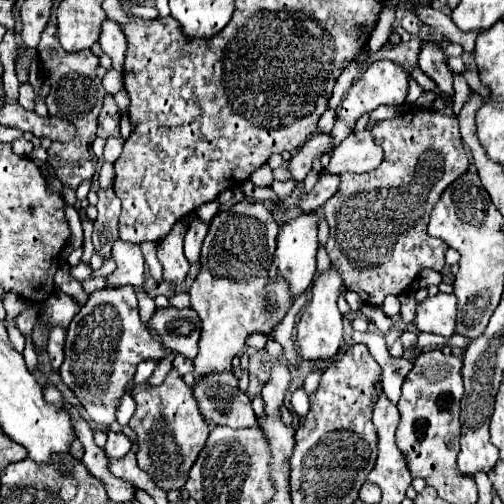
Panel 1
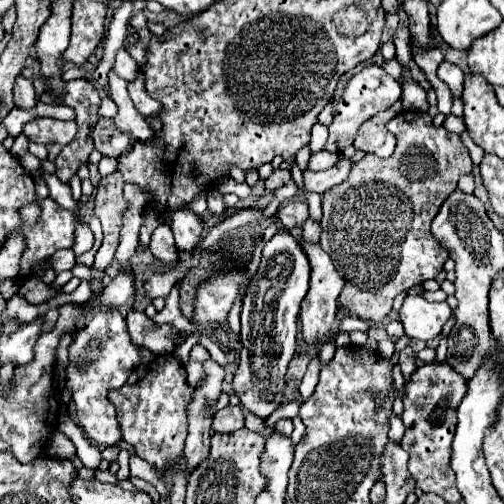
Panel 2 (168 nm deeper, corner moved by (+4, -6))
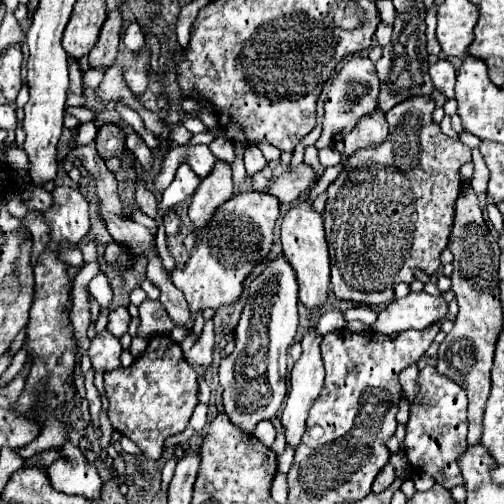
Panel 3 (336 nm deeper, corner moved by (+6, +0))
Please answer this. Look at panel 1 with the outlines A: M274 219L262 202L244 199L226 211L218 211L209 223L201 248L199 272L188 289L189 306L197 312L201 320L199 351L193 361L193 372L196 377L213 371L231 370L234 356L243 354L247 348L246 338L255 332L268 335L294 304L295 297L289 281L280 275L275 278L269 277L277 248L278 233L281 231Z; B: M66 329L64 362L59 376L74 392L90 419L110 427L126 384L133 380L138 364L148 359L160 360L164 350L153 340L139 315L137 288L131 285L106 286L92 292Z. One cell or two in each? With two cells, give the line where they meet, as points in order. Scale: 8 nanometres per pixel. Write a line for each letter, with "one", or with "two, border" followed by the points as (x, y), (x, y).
A: one
B: one

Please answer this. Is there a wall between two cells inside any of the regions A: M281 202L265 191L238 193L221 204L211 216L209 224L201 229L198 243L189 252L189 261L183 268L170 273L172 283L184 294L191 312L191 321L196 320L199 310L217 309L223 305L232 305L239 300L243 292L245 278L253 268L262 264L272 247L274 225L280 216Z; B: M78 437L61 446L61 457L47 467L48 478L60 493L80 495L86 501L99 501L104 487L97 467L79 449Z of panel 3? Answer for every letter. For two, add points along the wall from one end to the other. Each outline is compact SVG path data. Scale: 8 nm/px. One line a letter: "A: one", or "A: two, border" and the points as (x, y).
A: one
B: one

